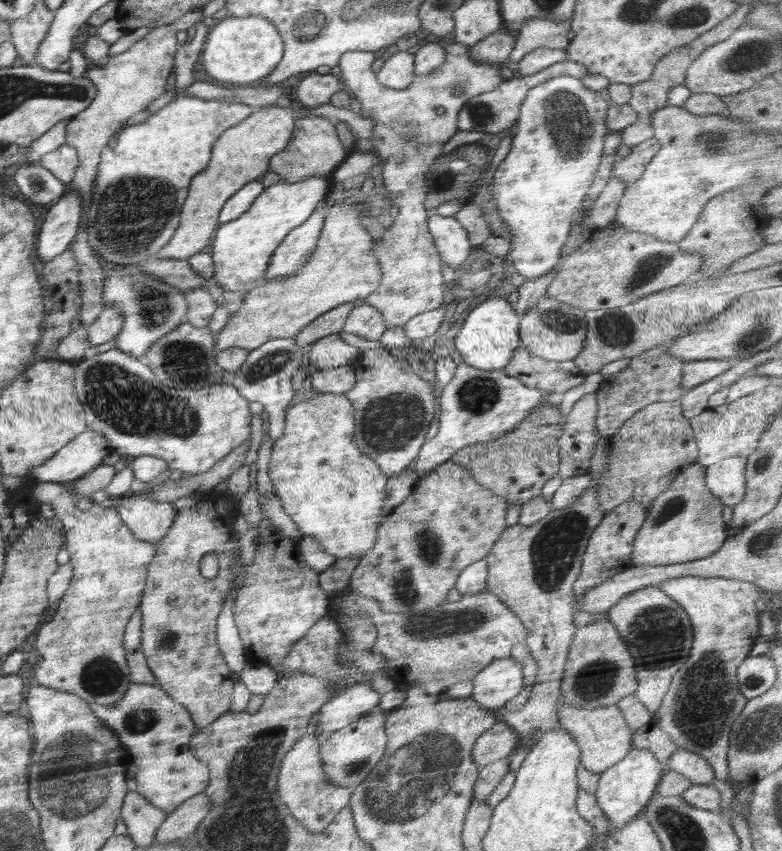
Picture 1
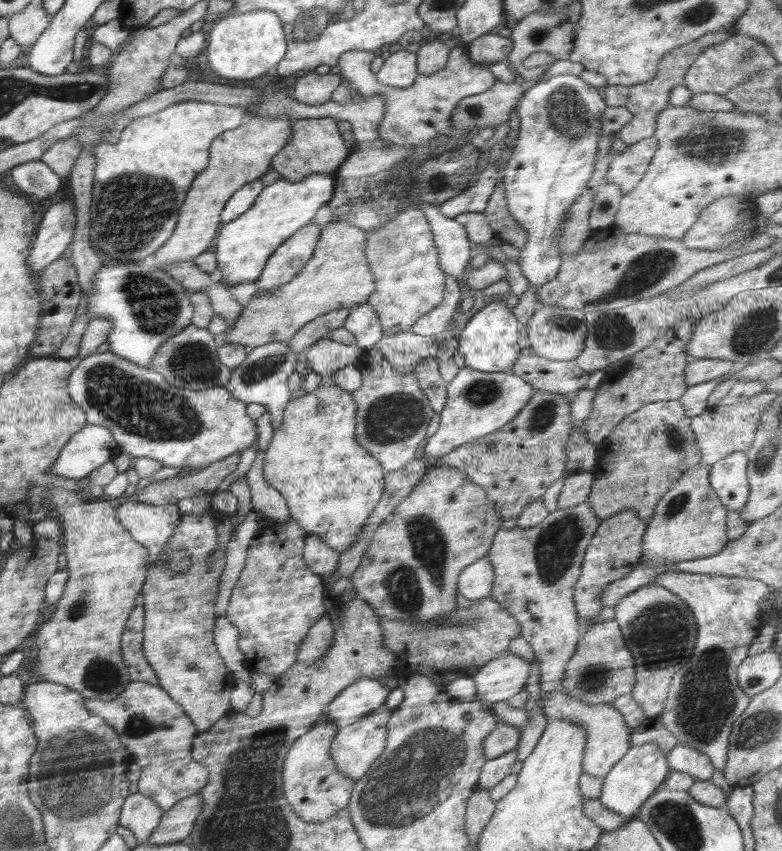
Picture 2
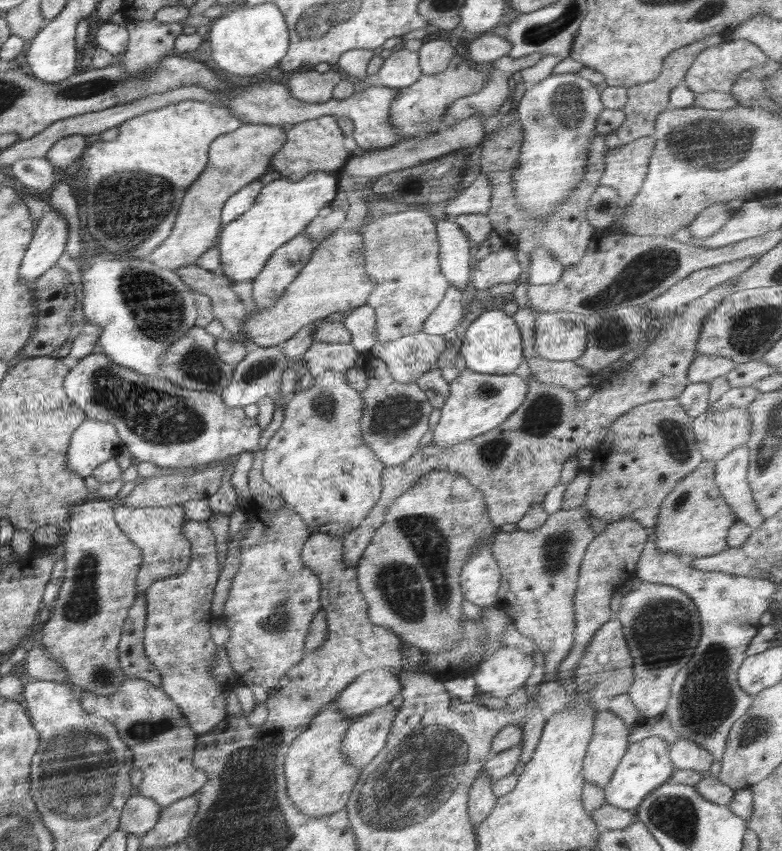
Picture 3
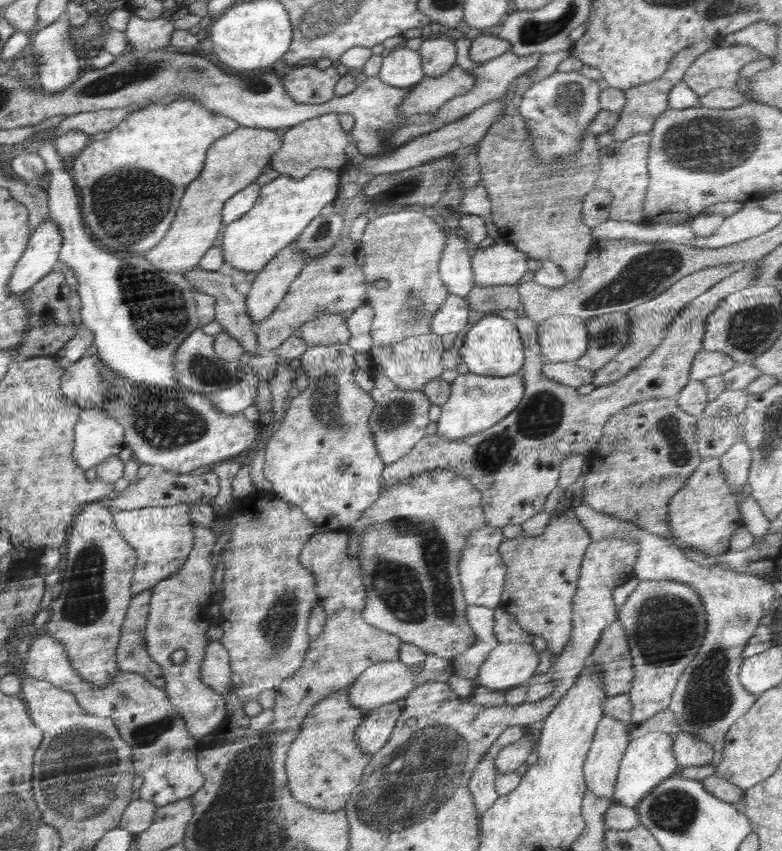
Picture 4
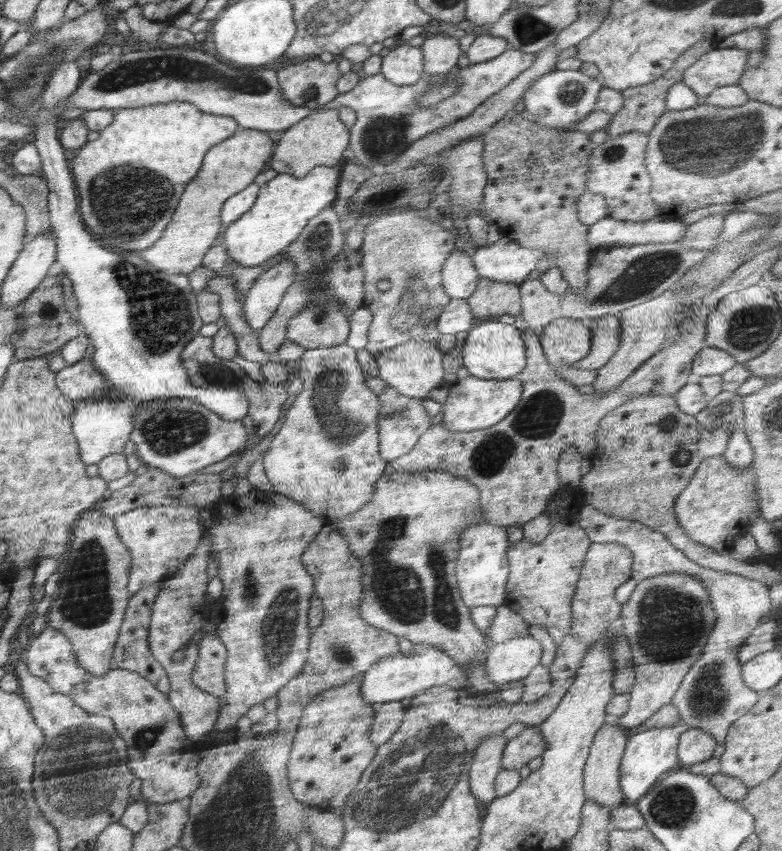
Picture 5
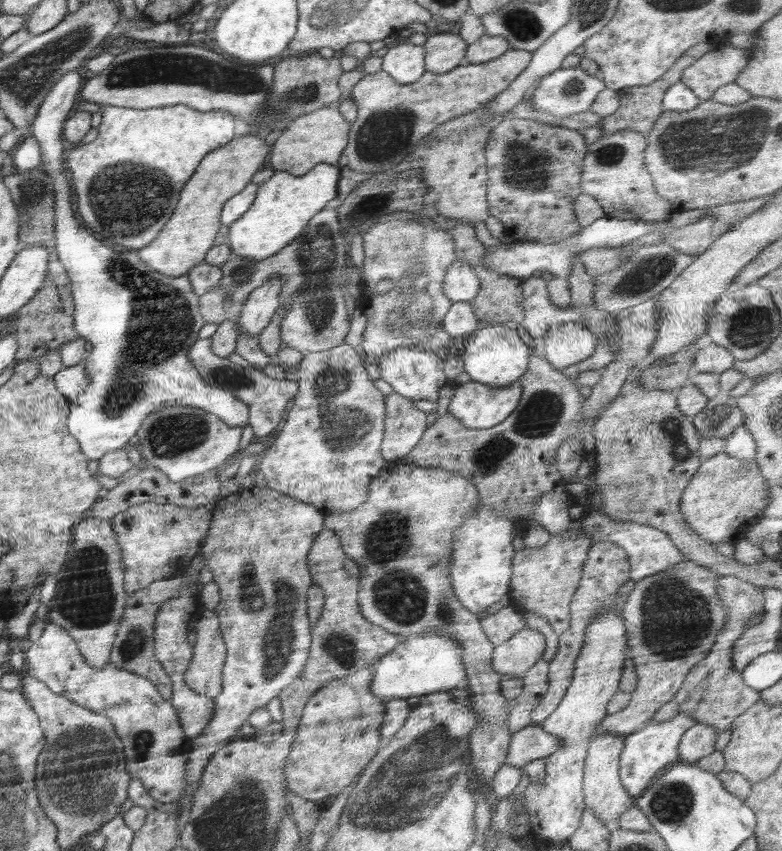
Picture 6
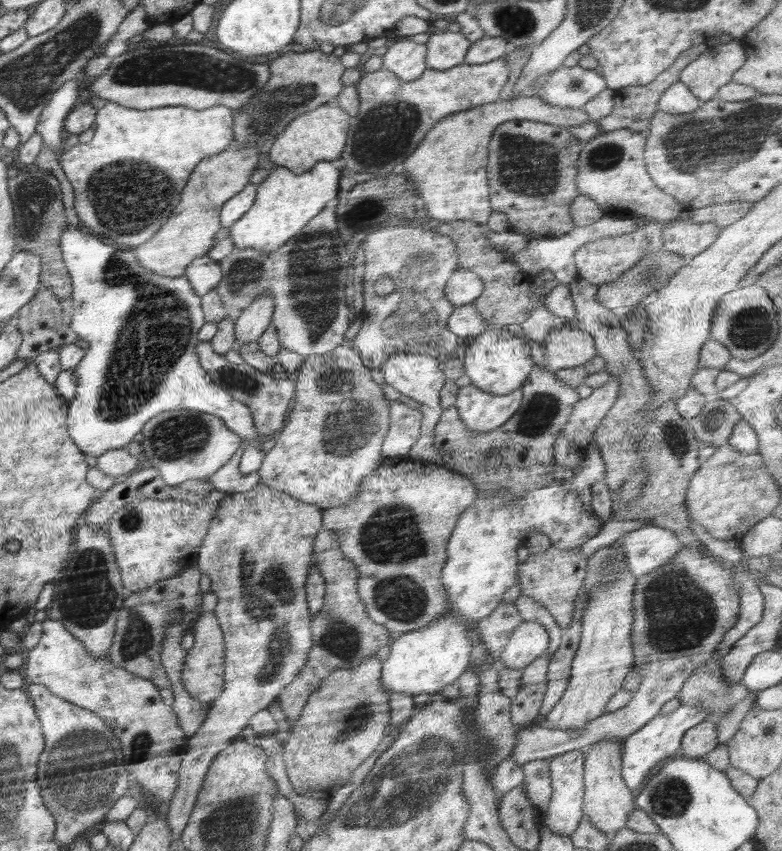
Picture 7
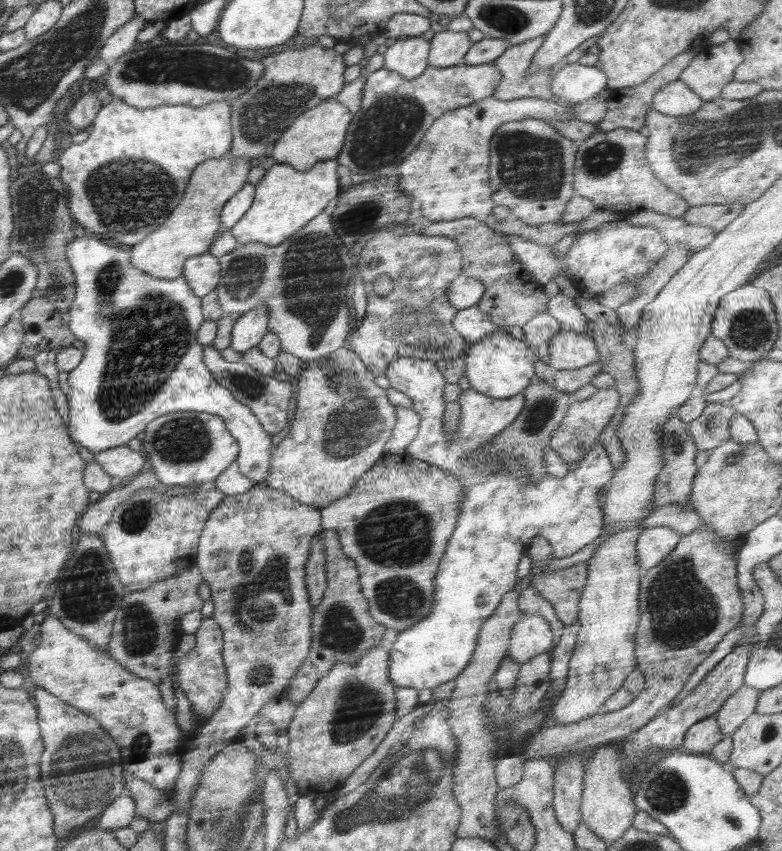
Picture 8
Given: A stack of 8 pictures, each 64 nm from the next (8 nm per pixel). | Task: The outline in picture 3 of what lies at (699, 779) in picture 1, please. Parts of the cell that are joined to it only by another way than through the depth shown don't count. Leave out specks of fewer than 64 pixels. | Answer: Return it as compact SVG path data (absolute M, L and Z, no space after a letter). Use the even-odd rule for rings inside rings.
M679 738L668 751L669 759L676 770L695 770L696 772L708 772L714 763L713 754L704 750L690 739Z

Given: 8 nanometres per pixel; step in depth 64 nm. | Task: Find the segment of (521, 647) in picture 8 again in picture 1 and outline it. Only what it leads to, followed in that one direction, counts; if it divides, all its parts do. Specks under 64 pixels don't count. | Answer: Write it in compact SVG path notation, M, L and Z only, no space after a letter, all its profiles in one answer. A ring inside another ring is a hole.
M512 657L491 662L473 678L471 699L482 708L497 712L523 690L522 669Z

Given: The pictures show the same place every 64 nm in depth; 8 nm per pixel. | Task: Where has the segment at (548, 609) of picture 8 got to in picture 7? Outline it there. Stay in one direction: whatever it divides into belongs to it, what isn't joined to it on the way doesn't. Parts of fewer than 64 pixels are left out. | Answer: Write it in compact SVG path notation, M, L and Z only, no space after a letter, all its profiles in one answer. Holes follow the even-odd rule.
M519 596L514 602L516 609L526 622L538 622L543 626L548 634L548 648L546 649L546 654L548 658L551 659L552 655L560 646L562 629L558 627L552 615L538 602L534 602L532 598L528 596Z

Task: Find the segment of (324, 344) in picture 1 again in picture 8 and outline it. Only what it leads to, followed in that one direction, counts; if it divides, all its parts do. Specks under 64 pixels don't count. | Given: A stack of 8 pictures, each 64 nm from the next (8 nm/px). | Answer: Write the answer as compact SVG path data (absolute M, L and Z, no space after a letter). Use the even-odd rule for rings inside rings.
M347 345L336 350L334 354L326 358L325 361L310 361L309 365L301 369L297 376L298 397L296 398L296 413L293 414L289 423L290 432L288 432L288 435L282 439L273 450L270 470L266 475L268 487L280 489L284 493L289 494L292 498L295 498L298 502L317 505L320 509L340 498L344 498L351 491L355 482L363 474L366 474L382 455L386 454L384 452L384 445L396 424L395 406L388 401L386 389L376 385L376 383L374 383L374 378L375 374L364 366L364 363L359 360L358 355L348 348Z

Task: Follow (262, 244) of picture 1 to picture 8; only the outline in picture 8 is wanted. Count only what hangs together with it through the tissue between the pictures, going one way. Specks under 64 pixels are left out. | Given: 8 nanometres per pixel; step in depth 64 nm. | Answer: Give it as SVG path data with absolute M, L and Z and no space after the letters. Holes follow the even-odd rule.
M337 159L317 162L308 171L298 171L284 162L272 165L265 172L262 180L255 185L252 207L229 230L232 236L239 245L249 242L261 242L270 246L282 244L282 241L319 216L330 204L330 200L340 195L341 188L336 166Z

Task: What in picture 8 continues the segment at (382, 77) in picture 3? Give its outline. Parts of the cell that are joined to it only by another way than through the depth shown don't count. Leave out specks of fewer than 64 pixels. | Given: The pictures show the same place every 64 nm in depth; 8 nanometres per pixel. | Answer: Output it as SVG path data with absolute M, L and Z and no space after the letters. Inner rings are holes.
M422 35L397 39L384 52L383 67L406 80L420 77L429 65L429 48L429 40L422 38Z

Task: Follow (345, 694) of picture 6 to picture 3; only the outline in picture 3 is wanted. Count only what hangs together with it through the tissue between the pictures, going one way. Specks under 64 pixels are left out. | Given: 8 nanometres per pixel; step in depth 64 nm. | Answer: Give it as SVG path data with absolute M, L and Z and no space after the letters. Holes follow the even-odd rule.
M336 700L323 706L307 729L291 742L285 756L284 774L288 798L302 814L308 816L328 816L344 809L362 772L362 768L349 764L341 752L344 733L356 718L345 716L335 704Z

